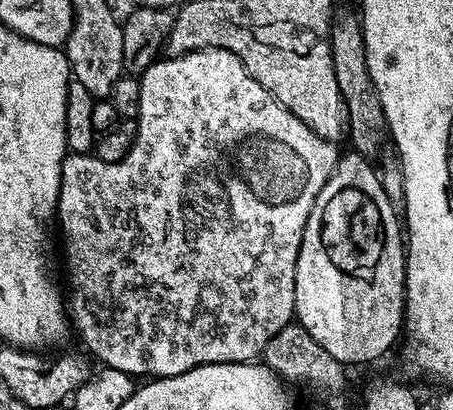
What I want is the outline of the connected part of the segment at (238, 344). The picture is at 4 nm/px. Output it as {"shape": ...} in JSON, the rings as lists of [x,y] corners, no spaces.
{"shape":[[[219,46],[193,50],[187,54],[166,56],[153,62],[140,76],[140,112],[138,139],[128,156],[119,162],[105,162],[93,153],[67,153],[60,172],[60,196],[56,215],[57,229],[62,229],[62,246],[66,249],[66,274],[74,289],[72,326],[82,342],[102,361],[103,367],[131,376],[171,378],[202,366],[205,362],[252,362],[265,351],[268,340],[295,321],[294,281],[296,260],[312,204],[320,196],[320,188],[338,166],[340,150],[304,124],[288,108],[284,108],[244,68],[232,52]]]}

